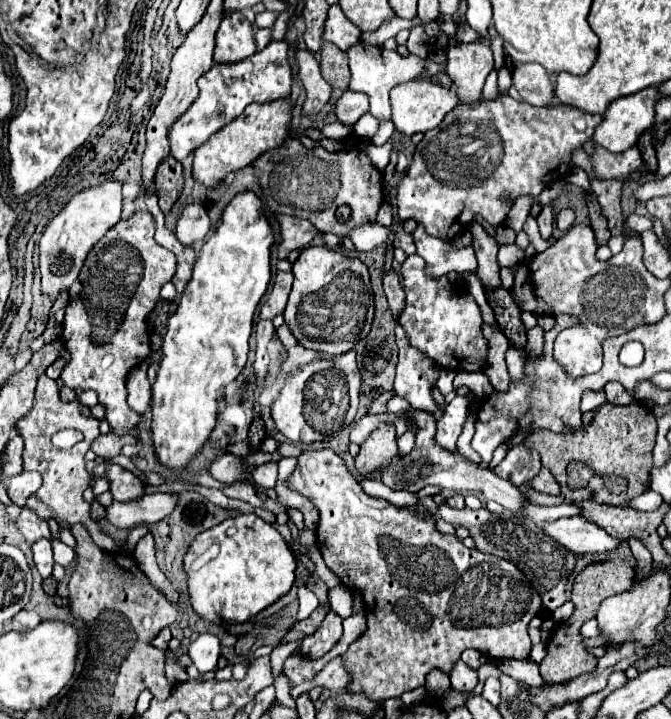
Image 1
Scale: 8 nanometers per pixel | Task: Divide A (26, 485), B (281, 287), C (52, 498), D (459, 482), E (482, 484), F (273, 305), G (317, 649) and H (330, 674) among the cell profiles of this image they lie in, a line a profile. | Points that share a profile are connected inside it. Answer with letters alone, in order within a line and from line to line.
A
B F
C
D E
G
H

